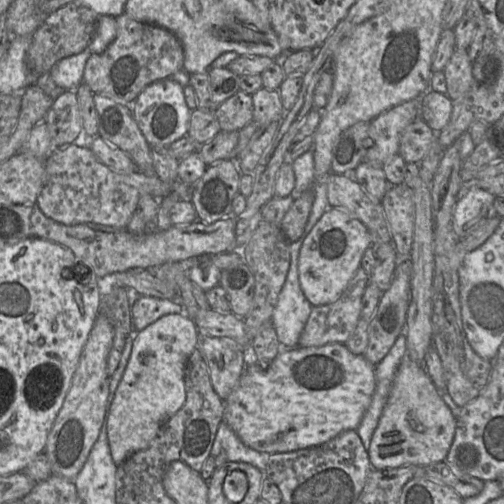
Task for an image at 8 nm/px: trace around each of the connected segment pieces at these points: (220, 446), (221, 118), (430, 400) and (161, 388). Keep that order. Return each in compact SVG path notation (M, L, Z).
M224 421L218 426L210 455L216 457L220 453L225 453L229 462L248 463L263 472L270 456L246 446Z
M242 90L213 110L222 131L238 131L253 121L252 96Z
M404 356L397 369L367 450L372 469L385 470L411 464L426 466L446 459L457 420L420 364Z
M185 313L164 315L135 333L131 356L113 397L107 421L110 453L117 466L133 453L146 449L157 435L161 425L185 403L185 368L188 358L197 348L197 337L197 326Z

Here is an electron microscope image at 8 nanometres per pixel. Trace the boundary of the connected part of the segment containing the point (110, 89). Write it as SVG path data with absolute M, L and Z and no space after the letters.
M123 13L116 19L115 40L101 54L91 54L83 82L94 94L122 104L133 105L137 96L151 83L178 76L183 71L184 49L175 34L154 24L139 22Z

